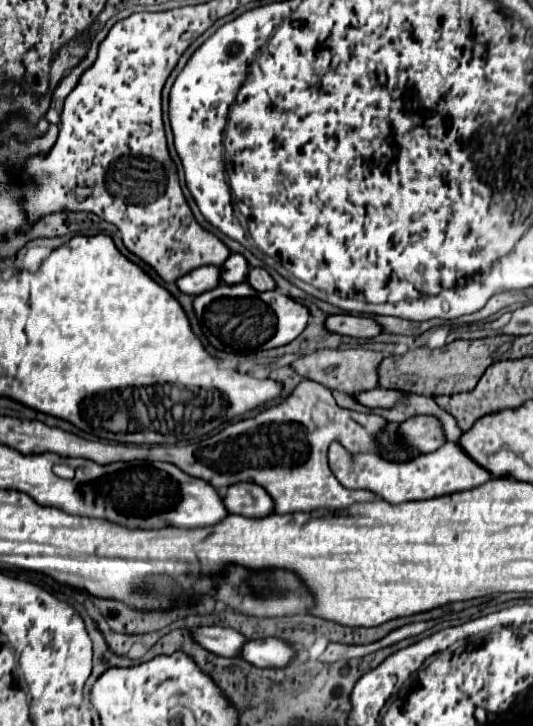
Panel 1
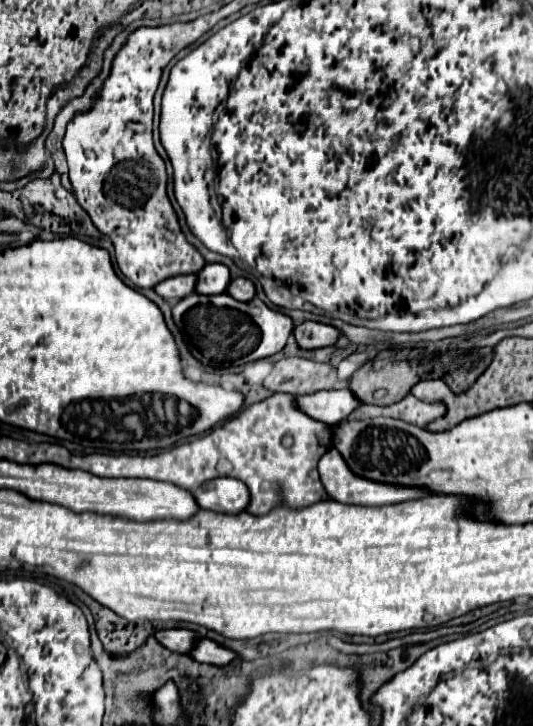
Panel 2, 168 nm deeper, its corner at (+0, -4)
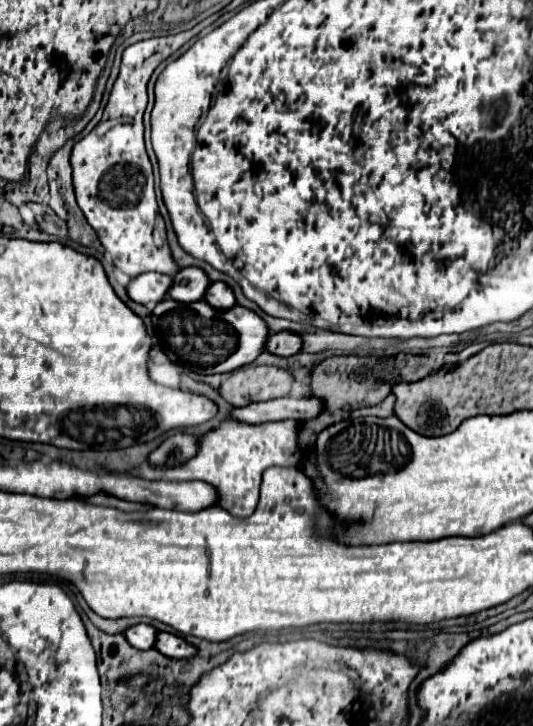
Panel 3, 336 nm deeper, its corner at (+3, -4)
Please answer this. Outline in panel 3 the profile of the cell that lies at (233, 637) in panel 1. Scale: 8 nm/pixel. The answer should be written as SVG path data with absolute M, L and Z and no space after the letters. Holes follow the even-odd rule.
M133 625L123 631L123 637L135 649L151 649L151 643L155 643L155 629L151 625Z

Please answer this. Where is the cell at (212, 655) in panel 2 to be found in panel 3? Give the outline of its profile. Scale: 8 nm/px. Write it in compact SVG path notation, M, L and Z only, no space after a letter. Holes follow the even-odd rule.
M163 631L157 633L153 649L157 649L159 653L163 653L167 657L175 657L175 659L185 659L185 657L197 655L197 649L193 645L189 645L183 637L173 635L173 633L163 633Z

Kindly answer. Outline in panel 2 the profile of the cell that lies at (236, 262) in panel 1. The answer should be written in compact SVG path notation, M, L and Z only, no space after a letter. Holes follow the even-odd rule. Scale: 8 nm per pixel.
M210 263L198 273L198 287L196 291L202 295L220 295L228 289L232 277L230 269L220 263Z

